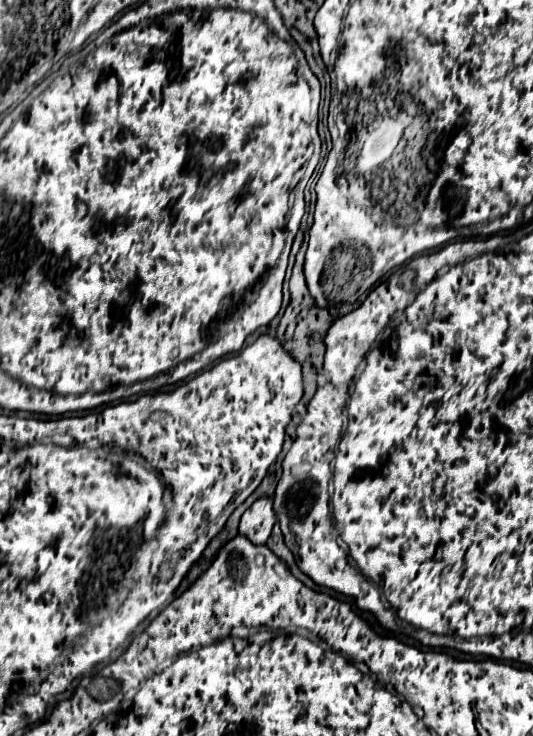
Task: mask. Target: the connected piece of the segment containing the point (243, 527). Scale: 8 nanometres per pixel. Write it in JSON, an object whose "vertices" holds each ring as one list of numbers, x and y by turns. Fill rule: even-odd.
{"vertices":[[258,498,240,520,240,534,246,536,252,544,266,544,276,524,276,514,270,498]]}

